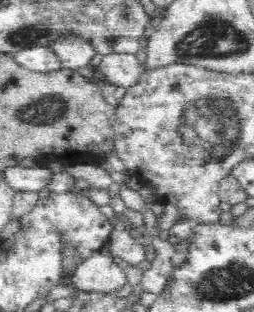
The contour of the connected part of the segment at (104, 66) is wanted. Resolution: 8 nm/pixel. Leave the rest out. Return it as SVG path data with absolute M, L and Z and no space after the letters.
M109 53L102 54L102 60L95 69L102 81L128 89L138 81L142 67L143 65L136 59L136 54Z

